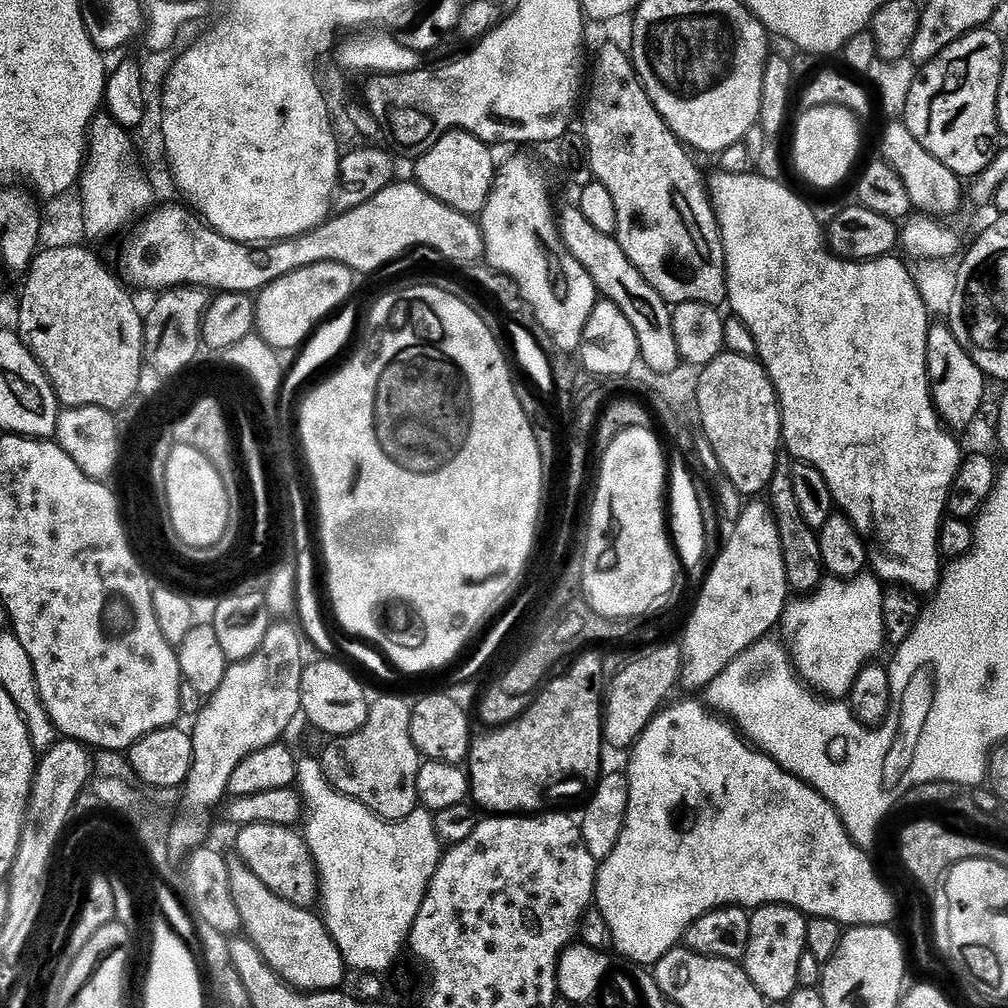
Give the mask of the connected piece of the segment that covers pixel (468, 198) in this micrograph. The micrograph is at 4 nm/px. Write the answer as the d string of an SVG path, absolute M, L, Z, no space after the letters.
M447 132L416 160L415 183L456 212L475 217L483 212L492 192L492 183L496 180L498 164L492 161L491 151L493 149L485 141L470 132Z

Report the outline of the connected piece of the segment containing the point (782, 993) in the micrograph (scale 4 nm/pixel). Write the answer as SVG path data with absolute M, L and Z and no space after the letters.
M762 904L751 913L751 918L750 942L742 961L744 973L765 1000L787 1002L800 987L798 962L802 962L802 954L808 951L809 917L789 904Z

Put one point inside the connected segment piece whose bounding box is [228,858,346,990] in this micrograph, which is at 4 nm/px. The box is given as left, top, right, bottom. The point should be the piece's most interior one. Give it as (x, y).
(296, 944)

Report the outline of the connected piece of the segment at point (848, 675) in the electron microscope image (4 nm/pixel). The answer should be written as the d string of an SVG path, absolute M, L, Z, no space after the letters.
M875 575L856 576L853 580L825 579L824 583L811 596L789 599L782 617L783 639L787 642L791 657L799 675L817 693L828 698L844 698L851 693L854 682L865 664L880 647L885 647L884 627L882 626L882 598L885 589Z

